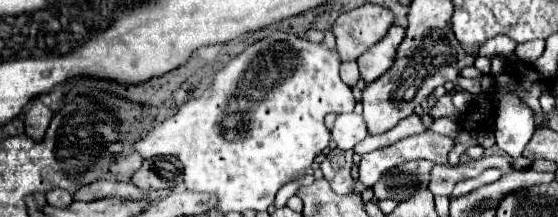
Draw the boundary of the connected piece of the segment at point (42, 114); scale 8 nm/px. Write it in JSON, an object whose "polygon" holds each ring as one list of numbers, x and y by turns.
{"polygon":[[35,97,35,99,31,101,31,117,27,115,25,133,27,133,29,137,33,137,35,141,41,141,43,135,45,135,45,129,47,129,47,125,49,125,49,121,51,121,51,117,53,117,51,109,45,107,39,97]]}

